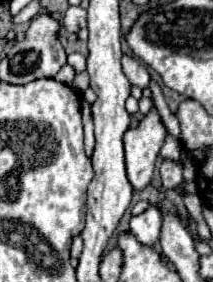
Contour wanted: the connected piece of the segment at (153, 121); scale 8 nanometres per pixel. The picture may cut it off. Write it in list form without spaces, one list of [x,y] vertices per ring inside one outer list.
[[[151,109],[151,113],[143,117],[137,129],[129,129],[123,141],[127,179],[135,191],[141,191],[151,183],[155,159],[165,141],[165,127],[157,109]]]

